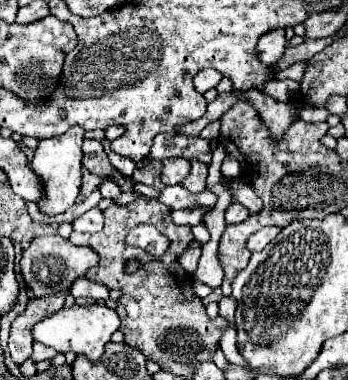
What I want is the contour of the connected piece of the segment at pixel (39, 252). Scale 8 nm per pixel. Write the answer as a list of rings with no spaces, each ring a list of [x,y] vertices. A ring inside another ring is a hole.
[[[37,236],[31,240],[29,248],[23,250],[21,256],[21,274],[27,282],[27,288],[33,292],[33,296],[47,296],[57,294],[63,290],[69,290],[73,280],[79,276],[85,276],[85,272],[99,262],[99,256],[93,248],[73,246],[69,240],[57,236]]]

